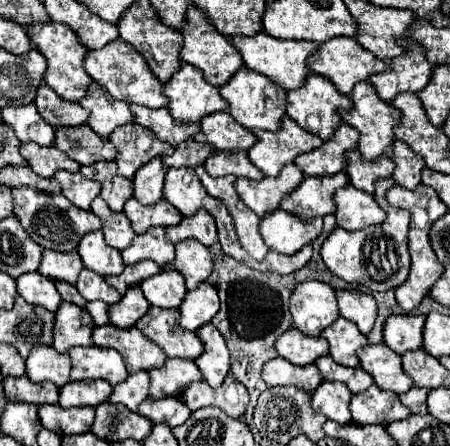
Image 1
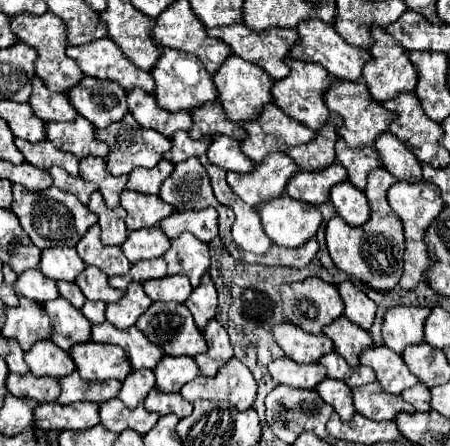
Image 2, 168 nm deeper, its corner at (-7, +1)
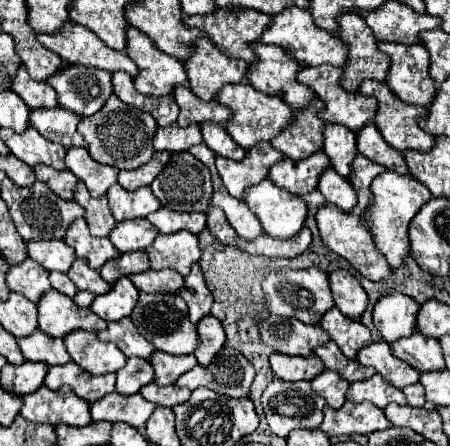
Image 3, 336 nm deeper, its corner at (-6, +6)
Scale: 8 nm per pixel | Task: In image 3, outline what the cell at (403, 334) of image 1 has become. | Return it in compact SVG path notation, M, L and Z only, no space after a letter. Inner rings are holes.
M400 291L382 295L374 305L374 325L380 335L392 343L400 337L408 337L416 329L416 315L420 305Z

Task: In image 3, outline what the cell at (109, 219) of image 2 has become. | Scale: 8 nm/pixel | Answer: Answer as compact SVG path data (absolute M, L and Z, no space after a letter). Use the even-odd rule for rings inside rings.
M78 181L76 189L74 189L74 197L72 197L78 205L82 205L86 209L86 223L90 227L90 233L94 237L108 237L108 233L114 229L116 219L112 217L110 209L108 209L108 201L106 197L90 197L88 189L84 187L82 181Z

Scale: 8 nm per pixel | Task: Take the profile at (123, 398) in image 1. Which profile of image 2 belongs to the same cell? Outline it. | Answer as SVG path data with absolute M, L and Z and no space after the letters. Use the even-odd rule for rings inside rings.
M133 370L125 380L119 392L119 400L127 408L135 408L139 402L147 398L147 394L155 388L155 374L153 370Z

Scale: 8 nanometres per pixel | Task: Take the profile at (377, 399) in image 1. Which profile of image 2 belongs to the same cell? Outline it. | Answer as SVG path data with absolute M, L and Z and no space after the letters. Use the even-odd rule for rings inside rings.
M371 382L353 390L355 410L371 420L395 420L399 412L415 412L411 404L407 404L401 396L383 392L379 382Z

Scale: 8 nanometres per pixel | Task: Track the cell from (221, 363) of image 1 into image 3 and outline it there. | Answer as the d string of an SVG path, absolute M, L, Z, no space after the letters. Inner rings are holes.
M206 315L196 325L196 329L198 329L200 339L198 339L198 349L194 351L194 355L198 363L206 367L212 363L212 359L224 345L224 329L222 329L222 323L214 315Z

